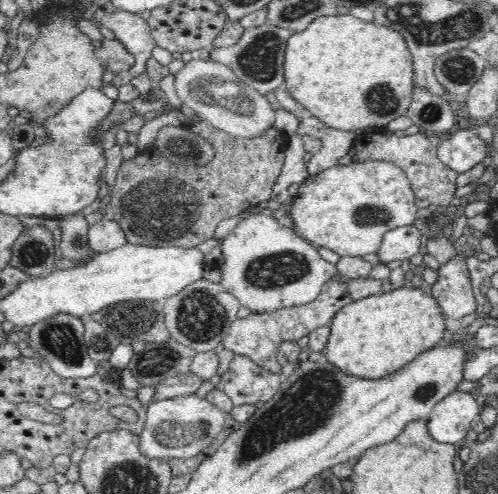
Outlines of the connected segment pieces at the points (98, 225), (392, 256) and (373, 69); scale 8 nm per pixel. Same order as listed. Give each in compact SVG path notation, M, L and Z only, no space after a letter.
M108 218L98 222L92 222L88 228L88 245L94 252L110 252L112 249L120 248L127 243L125 232L122 232L120 225Z
M413 224L389 229L382 236L382 242L377 250L381 264L403 261L404 263L419 257L421 236L423 234Z
M350 14L316 17L305 30L295 32L288 40L284 54L286 88L296 102L326 126L357 133L386 127L391 120L406 114L412 100L415 72L410 54L402 34L390 27L366 22Z

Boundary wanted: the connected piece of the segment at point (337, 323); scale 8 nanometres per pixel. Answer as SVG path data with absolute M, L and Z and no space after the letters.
M402 286L361 297L338 309L332 318L332 336L326 346L326 358L346 376L377 380L398 372L418 352L432 348L444 332L446 319L438 301L422 289Z

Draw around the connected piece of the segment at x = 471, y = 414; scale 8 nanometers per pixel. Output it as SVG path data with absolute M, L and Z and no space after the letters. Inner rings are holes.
M456 390L433 406L427 422L432 439L455 445L467 437L479 418L480 406L472 394Z

